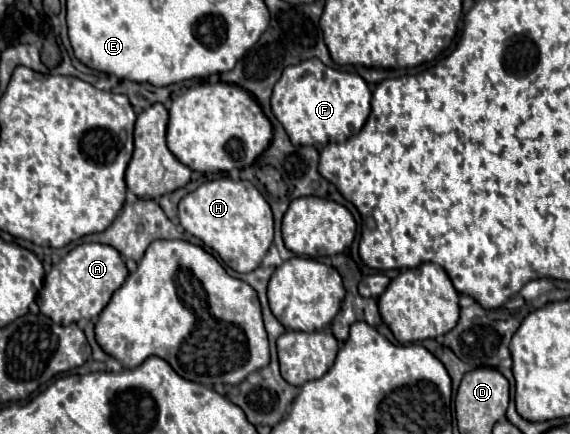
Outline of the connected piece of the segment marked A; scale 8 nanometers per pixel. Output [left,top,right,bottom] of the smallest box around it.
[38,243,128,325]

